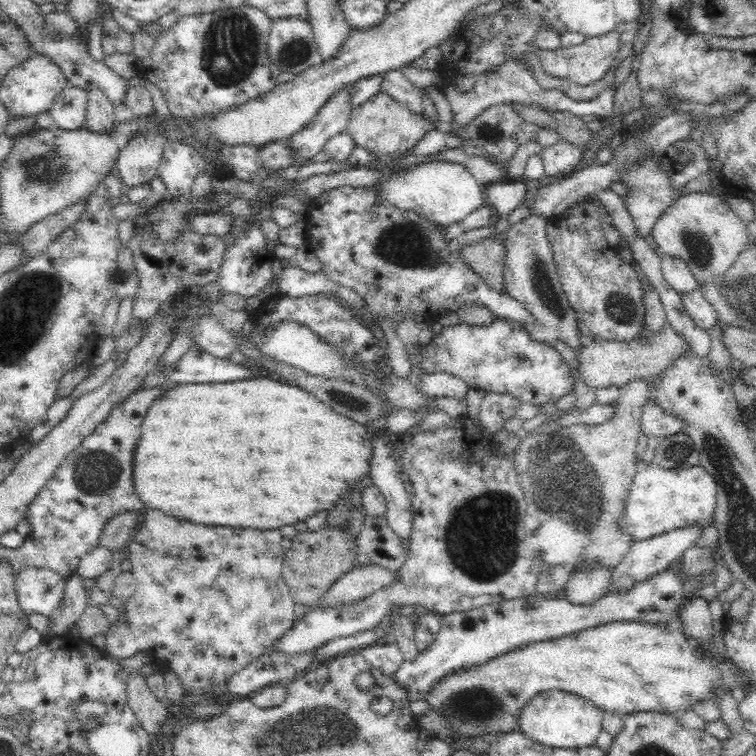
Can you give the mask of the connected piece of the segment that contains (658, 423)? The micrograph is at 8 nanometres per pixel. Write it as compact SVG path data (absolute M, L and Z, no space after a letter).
M652 398L646 401L641 418L641 432L648 437L670 437L682 433L685 426L680 417L660 411Z

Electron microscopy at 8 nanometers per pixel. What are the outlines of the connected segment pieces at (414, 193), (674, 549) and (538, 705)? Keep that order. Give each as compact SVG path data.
M434 160L386 177L377 187L379 200L400 210L414 210L426 219L449 227L486 205L484 187L462 163Z
M698 522L698 524L688 524L688 526L664 532L664 534L646 540L634 541L628 552L624 554L621 564L614 568L609 590L628 590L636 582L648 580L648 577L667 570L676 560L680 559L685 550L697 544L705 527Z
M546 691L531 698L519 718L519 730L552 748L577 749L595 744L602 730L604 710L592 701L564 691Z

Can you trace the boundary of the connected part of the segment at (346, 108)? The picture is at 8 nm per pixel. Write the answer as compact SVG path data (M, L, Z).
M352 84L338 90L326 104L309 120L304 128L289 138L295 152L295 164L304 164L306 158L313 156L324 148L324 145L341 132L347 130L352 109Z

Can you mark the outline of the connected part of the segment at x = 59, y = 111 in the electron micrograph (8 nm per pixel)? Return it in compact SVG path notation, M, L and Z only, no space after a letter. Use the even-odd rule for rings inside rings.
M68 84L48 110L54 120L54 126L64 130L84 128L87 102L88 90Z

